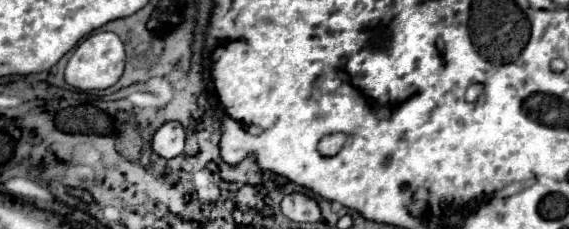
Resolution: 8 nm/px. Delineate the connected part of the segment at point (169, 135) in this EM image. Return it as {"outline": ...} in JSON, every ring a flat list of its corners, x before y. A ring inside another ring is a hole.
{"outline":[[169,122,155,132,153,150,163,158,175,158,183,152,183,142,185,142,183,126,179,126,177,122]]}

